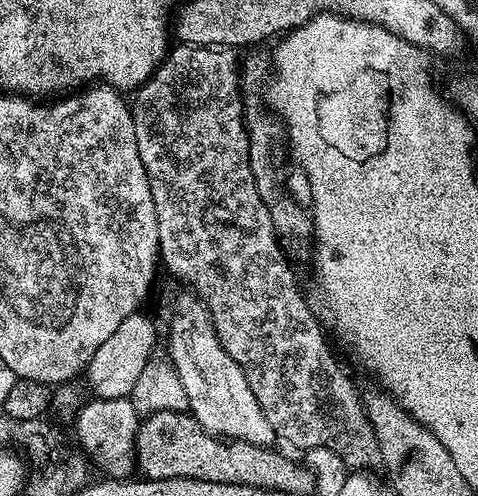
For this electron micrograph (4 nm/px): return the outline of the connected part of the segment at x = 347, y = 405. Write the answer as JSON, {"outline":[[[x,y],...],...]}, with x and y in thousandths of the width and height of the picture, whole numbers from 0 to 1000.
{"outline":[[[368,89],[354,99],[345,119],[318,149],[318,155],[282,183],[274,200],[272,220],[280,242],[280,274],[289,282],[289,315],[297,315],[297,331],[310,349],[314,379],[322,395],[322,419],[331,435],[331,476],[335,478],[335,520],[351,534],[360,552],[387,560],[400,583],[427,605],[427,619],[439,629],[448,661],[456,669],[456,685],[464,685],[464,702],[490,718],[490,726],[506,742],[531,798],[540,798],[540,815],[548,815],[548,831],[556,831],[556,847],[565,847],[565,863],[573,863],[579,885],[590,893],[605,891],[611,899],[680,899],[707,919],[715,919],[722,940],[753,952],[780,929],[793,925],[795,905],[791,887],[782,879],[782,863],[762,829],[762,806],[747,786],[736,762],[711,740],[707,724],[695,716],[686,690],[678,683],[678,665],[661,643],[657,627],[644,619],[628,577],[619,571],[619,552],[611,546],[605,514],[596,498],[577,476],[577,462],[569,450],[565,427],[548,403],[536,377],[531,347],[523,339],[519,321],[519,256],[510,252],[510,210],[506,204],[506,157],[498,147],[496,103],[483,93],[397,93]]]}

